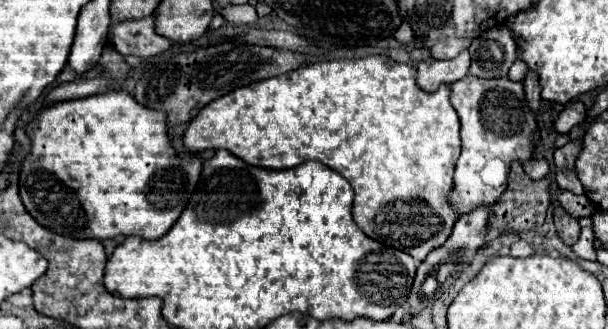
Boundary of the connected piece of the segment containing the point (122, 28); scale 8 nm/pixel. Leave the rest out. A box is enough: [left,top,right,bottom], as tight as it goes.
[111,16,171,58]

